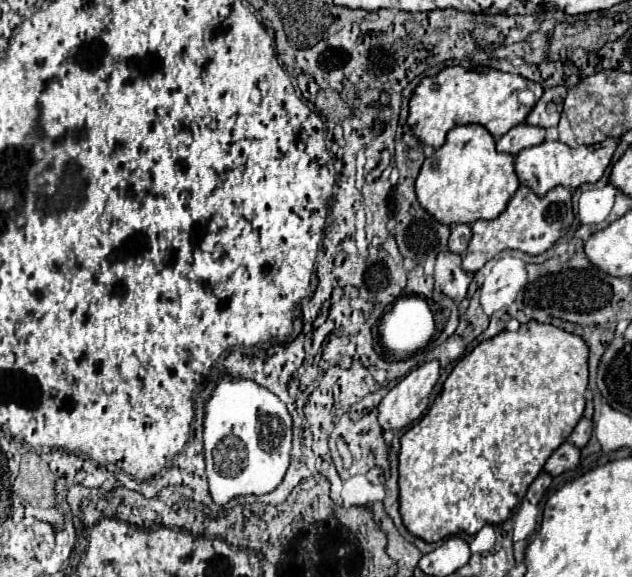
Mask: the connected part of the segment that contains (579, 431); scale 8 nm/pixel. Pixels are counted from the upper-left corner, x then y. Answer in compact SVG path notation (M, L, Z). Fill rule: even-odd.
M581 418L579 424L575 426L573 434L571 434L571 442L573 442L577 448L583 448L583 446L589 442L591 434L593 434L593 422L587 420L587 418Z

